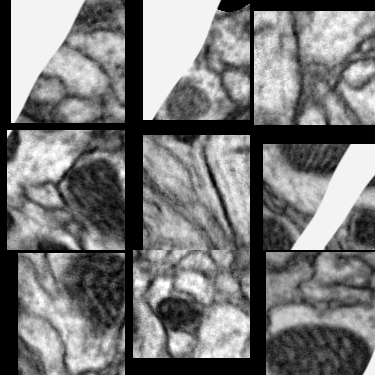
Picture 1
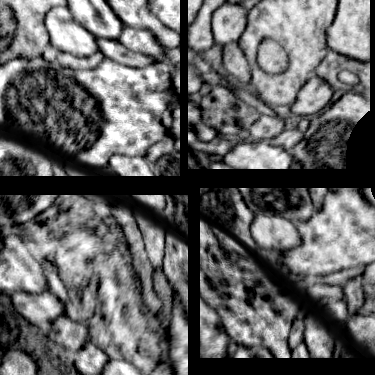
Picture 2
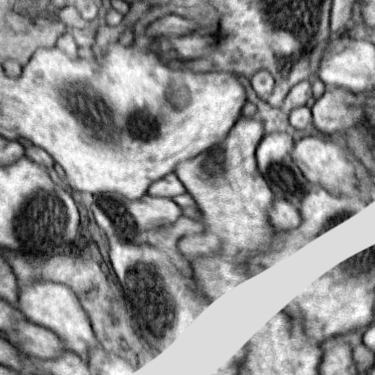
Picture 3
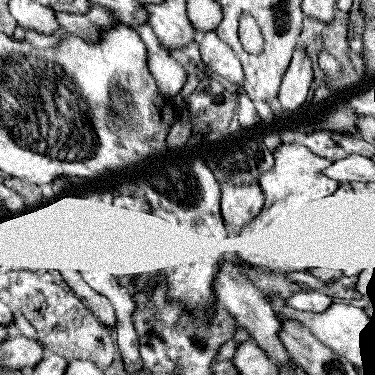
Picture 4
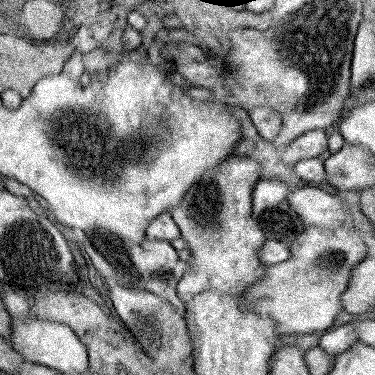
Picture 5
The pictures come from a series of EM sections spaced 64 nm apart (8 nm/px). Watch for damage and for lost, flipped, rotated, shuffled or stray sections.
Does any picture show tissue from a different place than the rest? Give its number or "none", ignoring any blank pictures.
none

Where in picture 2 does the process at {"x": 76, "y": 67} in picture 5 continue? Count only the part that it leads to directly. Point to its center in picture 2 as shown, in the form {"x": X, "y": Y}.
{"x": 65, "y": 33}

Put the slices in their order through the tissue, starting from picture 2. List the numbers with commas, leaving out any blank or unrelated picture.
2, 4, 1, 5, 3

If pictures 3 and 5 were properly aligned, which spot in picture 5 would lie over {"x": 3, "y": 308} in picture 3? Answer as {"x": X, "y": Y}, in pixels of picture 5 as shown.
{"x": 0, "y": 347}

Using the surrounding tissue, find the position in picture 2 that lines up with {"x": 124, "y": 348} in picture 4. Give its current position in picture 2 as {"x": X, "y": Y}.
{"x": 181, "y": 353}

